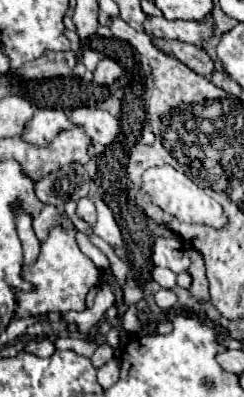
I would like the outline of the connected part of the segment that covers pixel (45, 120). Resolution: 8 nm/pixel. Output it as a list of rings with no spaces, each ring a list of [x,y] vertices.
[[[44,108],[44,110],[36,110],[34,118],[30,120],[22,136],[26,142],[34,146],[46,146],[48,142],[54,140],[54,136],[60,130],[70,130],[70,128],[74,128],[74,124],[62,110]]]

